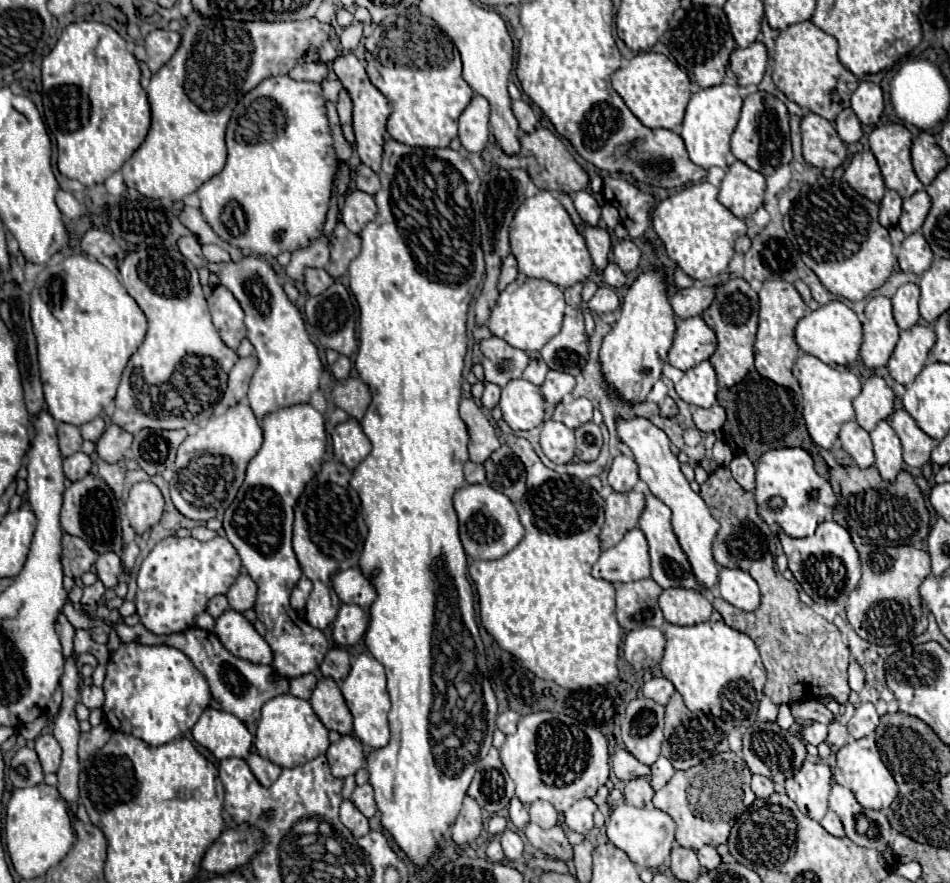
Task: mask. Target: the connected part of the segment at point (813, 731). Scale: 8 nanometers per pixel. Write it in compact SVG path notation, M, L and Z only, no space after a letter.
M812 722L808 728L804 728L804 740L818 746L820 742L826 742L828 738L828 726L820 722Z

